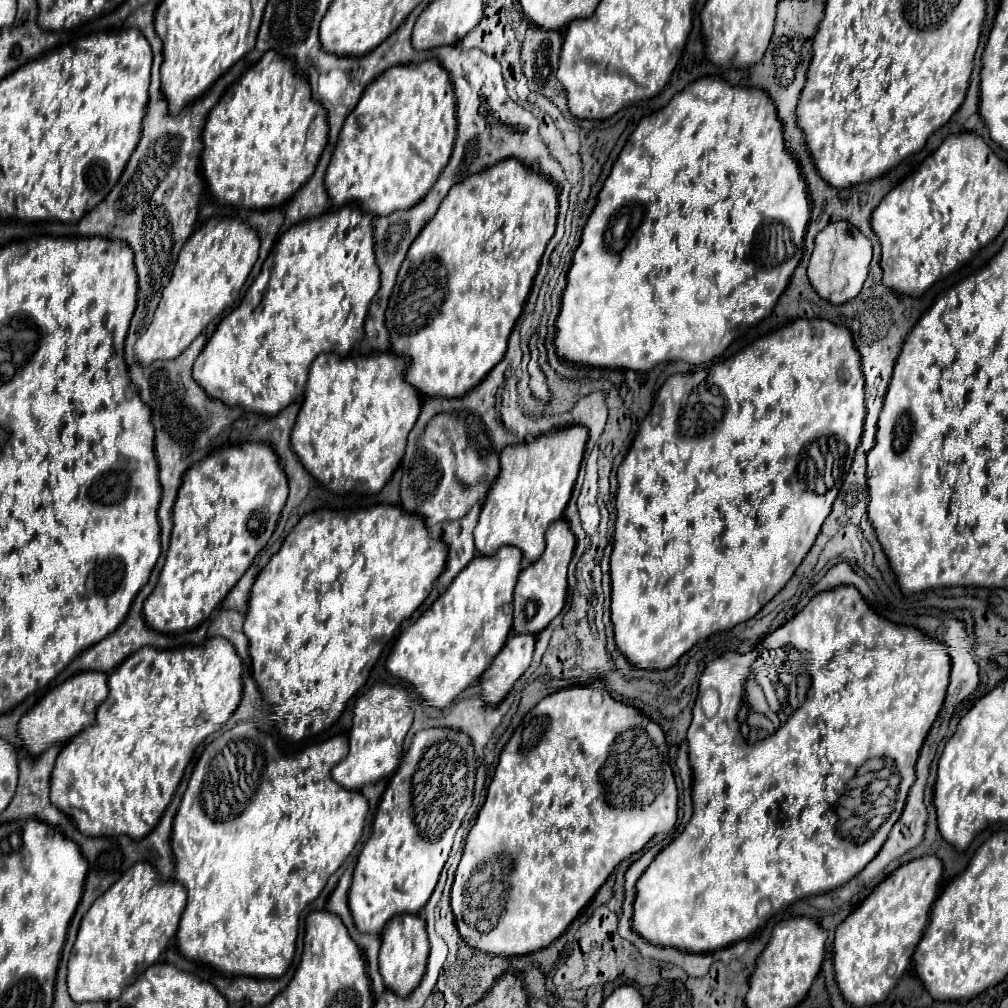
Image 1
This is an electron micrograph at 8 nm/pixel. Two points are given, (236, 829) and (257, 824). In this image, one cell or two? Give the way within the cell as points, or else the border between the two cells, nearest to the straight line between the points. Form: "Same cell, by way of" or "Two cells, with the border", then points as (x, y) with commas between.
Same cell, by way of (246, 820)

